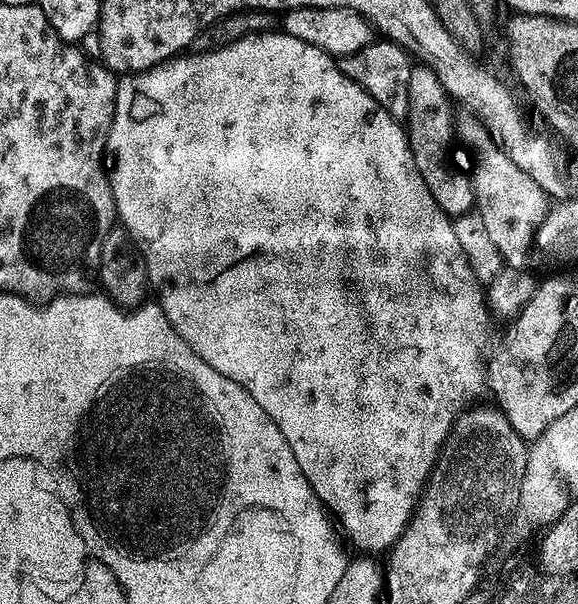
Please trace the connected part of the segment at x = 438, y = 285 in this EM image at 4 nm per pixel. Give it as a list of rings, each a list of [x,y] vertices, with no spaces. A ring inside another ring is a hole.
[[[274,29],[265,31],[261,35],[245,35],[239,41],[235,41],[226,47],[216,47],[214,51],[197,51],[196,53],[182,53],[172,59],[165,60],[164,63],[153,67],[149,71],[136,72],[135,77],[125,77],[120,80],[117,88],[117,100],[115,101],[115,113],[113,114],[113,124],[107,137],[105,146],[105,166],[108,168],[107,174],[109,184],[113,190],[113,200],[117,206],[117,219],[120,226],[124,227],[137,244],[141,254],[145,257],[145,267],[149,271],[150,284],[158,289],[159,302],[167,321],[176,327],[179,337],[187,341],[187,345],[215,373],[223,373],[223,377],[231,377],[279,425],[279,433],[291,445],[291,453],[295,453],[295,461],[299,461],[299,469],[303,469],[303,477],[315,489],[315,493],[321,498],[321,502],[336,517],[340,528],[349,533],[353,538],[353,543],[357,547],[362,547],[362,552],[377,553],[373,551],[388,552],[397,538],[404,533],[405,527],[413,517],[413,510],[417,507],[417,500],[421,498],[421,493],[425,489],[425,483],[433,471],[433,466],[437,464],[437,455],[441,451],[441,446],[445,443],[445,438],[449,436],[450,429],[453,428],[453,422],[458,415],[466,410],[474,402],[473,399],[480,393],[481,387],[486,386],[487,371],[485,375],[485,363],[481,360],[481,346],[485,343],[485,338],[489,335],[489,319],[491,320],[491,311],[487,306],[487,295],[483,290],[482,280],[477,278],[473,272],[471,257],[465,252],[465,247],[459,245],[455,237],[453,228],[453,219],[439,209],[435,197],[431,197],[431,189],[427,189],[427,181],[419,173],[415,165],[415,157],[409,148],[409,136],[406,128],[398,120],[387,113],[380,105],[367,94],[362,87],[355,81],[351,81],[337,67],[337,59],[328,55],[326,51],[319,50],[315,45],[307,45],[299,37],[286,35],[284,30]]]

